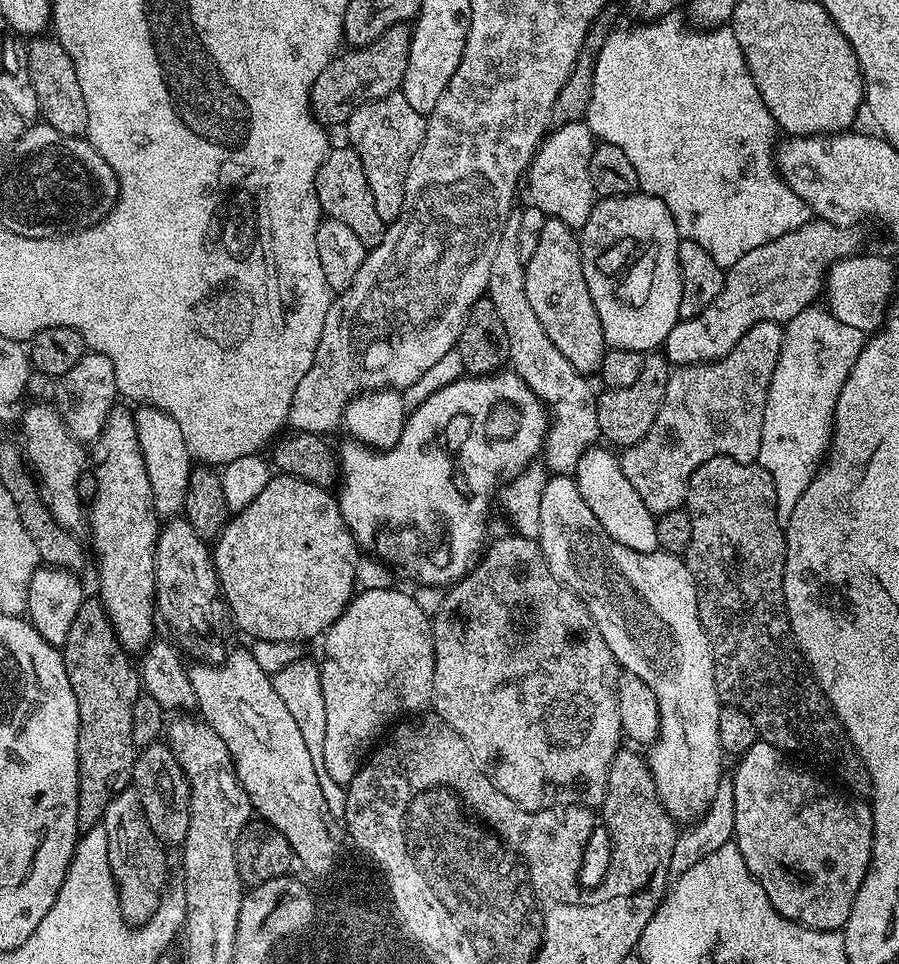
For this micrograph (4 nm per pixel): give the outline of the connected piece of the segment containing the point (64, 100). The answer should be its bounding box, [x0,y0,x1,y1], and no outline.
[26,38,88,137]

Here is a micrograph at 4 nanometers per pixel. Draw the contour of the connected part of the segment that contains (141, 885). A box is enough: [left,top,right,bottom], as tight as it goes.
[101,789,168,926]

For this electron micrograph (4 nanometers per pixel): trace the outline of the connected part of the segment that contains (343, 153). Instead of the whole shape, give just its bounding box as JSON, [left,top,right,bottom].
[316,146,386,250]

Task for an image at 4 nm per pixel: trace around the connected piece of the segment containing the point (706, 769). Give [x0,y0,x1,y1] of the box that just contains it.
[538,474,722,826]

